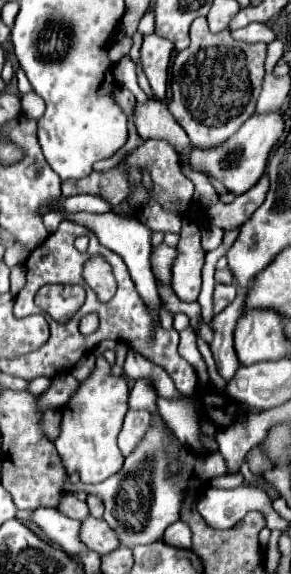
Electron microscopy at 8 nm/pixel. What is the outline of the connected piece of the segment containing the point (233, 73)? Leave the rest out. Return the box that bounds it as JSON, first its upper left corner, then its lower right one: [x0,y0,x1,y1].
[168,19,266,147]

